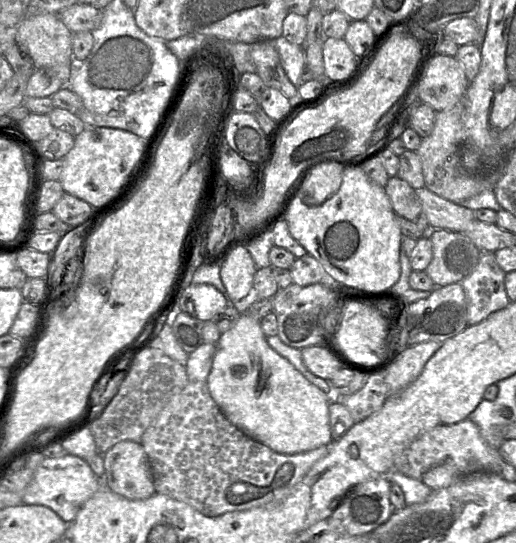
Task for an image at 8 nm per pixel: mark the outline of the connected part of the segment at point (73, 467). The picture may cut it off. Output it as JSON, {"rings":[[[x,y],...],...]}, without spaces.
{"rings":[[[71,454],[60,458],[45,458],[26,488],[22,504],[46,506],[57,513],[66,523],[71,523],[84,503],[99,489],[101,489],[101,480],[86,460]]]}

